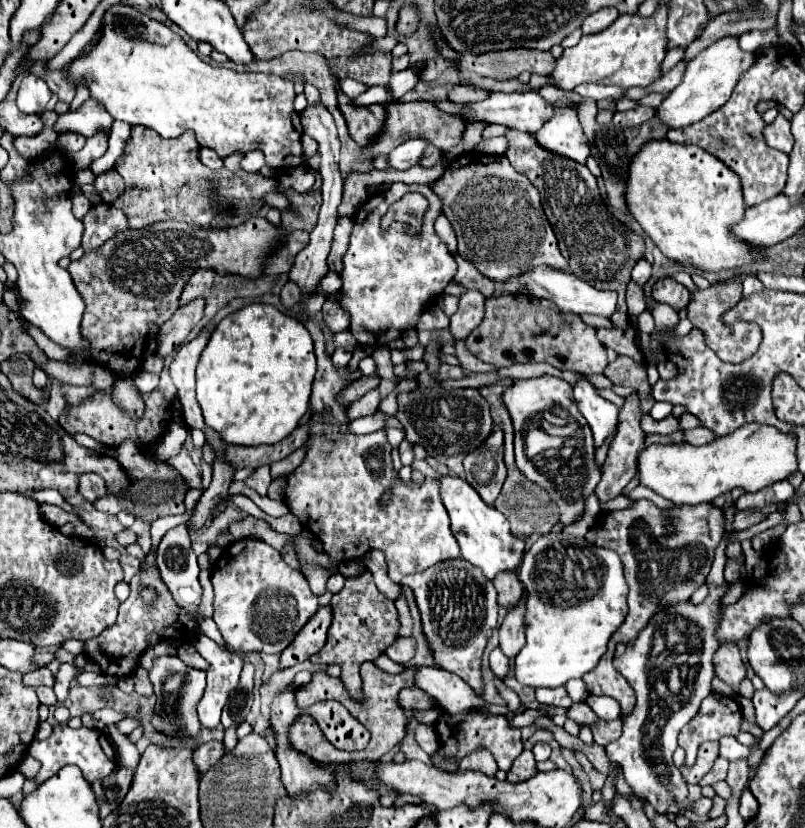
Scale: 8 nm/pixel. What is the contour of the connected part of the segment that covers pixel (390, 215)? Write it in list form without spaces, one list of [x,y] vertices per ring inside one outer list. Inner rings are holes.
[[[405,194],[383,216],[383,230],[389,230],[393,222],[403,222],[407,224],[409,234],[419,234],[427,208],[429,208],[429,202],[421,194]]]

